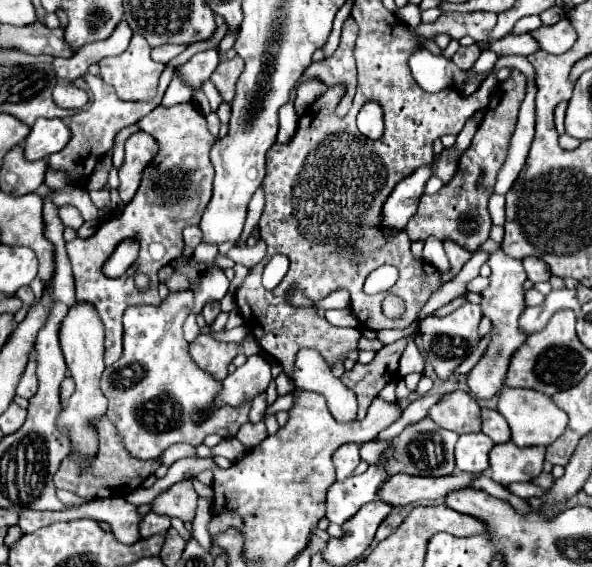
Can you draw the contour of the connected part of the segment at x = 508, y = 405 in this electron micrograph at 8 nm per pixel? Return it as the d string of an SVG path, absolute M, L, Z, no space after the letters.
M504 387L502 393L500 393L498 411L506 417L510 429L512 429L512 441L518 447L534 447L534 445L548 447L564 433L564 429L568 425L568 415L564 411L560 411L550 401L548 395L544 395L540 391L534 391L534 389Z

